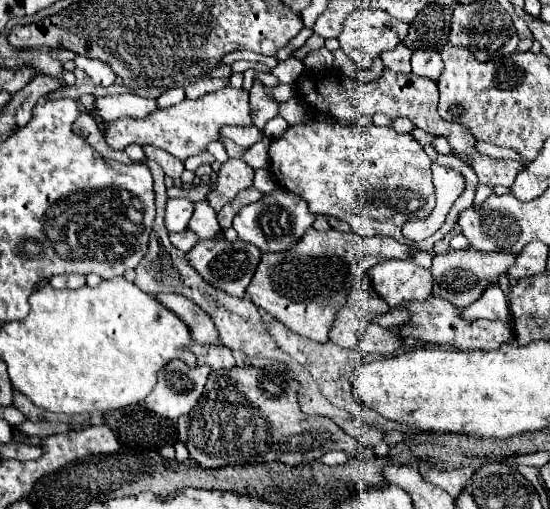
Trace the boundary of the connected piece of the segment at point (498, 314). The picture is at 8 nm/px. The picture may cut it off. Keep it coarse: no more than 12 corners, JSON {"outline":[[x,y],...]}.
{"outline":[[498,285],[462,309],[464,319],[512,323],[504,291]]}

